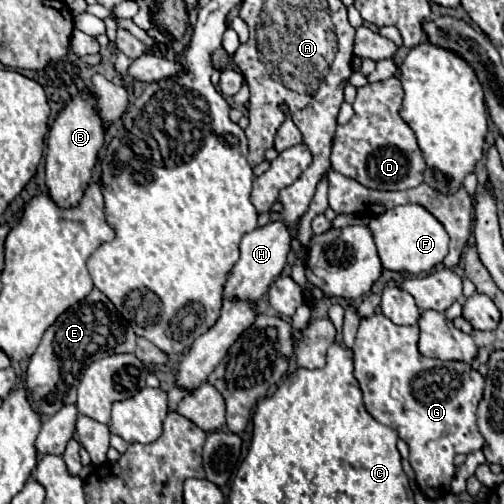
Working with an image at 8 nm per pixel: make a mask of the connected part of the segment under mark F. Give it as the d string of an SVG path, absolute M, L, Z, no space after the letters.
M404 204L386 210L384 214L372 218L368 222L368 228L374 236L382 268L390 272L406 272L406 274L430 272L444 260L448 252L446 230L442 228L442 224L438 224L438 220L434 220L434 216L430 216L430 212L426 212L426 208L418 204Z

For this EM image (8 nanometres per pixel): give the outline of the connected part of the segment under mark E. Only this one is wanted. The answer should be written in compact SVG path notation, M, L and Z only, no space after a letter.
M96 288L78 304L70 306L56 322L44 332L40 346L30 358L24 386L28 390L28 402L36 408L40 416L52 416L68 404L76 404L76 390L80 382L80 368L90 366L92 362L112 356L134 352L136 334L130 324L120 316L120 312L98 292Z

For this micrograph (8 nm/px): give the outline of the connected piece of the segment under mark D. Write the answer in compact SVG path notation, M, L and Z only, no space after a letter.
M388 78L358 88L352 104L352 120L336 128L330 156L336 172L374 190L408 190L422 182L422 152L412 128L398 114L402 96L404 90L398 78Z

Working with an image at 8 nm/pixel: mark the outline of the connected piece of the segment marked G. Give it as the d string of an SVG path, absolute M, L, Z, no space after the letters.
M374 314L360 322L356 342L352 348L354 378L362 390L362 400L368 414L380 424L398 432L398 436L410 448L410 466L416 474L416 482L428 500L438 500L450 494L450 482L454 478L454 456L480 450L484 446L482 434L476 426L476 408L482 400L484 378L466 362L442 362L436 358L424 358L418 352L418 328L398 326L384 314Z

